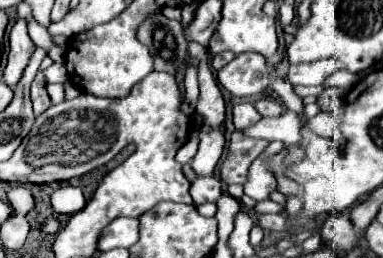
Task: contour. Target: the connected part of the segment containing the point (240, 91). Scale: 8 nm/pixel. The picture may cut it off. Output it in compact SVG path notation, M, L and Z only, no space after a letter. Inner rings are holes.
M241 53L217 73L219 83L235 97L253 97L267 89L267 59L259 53Z

